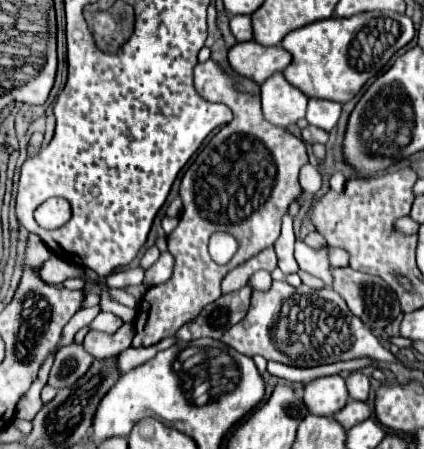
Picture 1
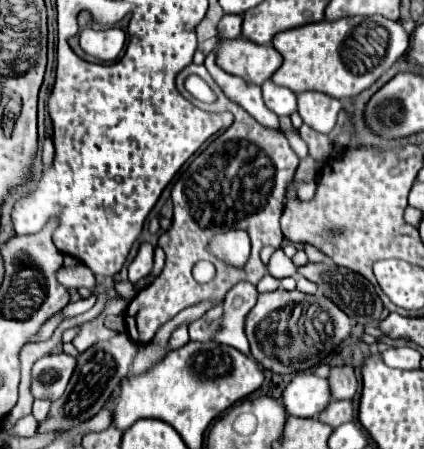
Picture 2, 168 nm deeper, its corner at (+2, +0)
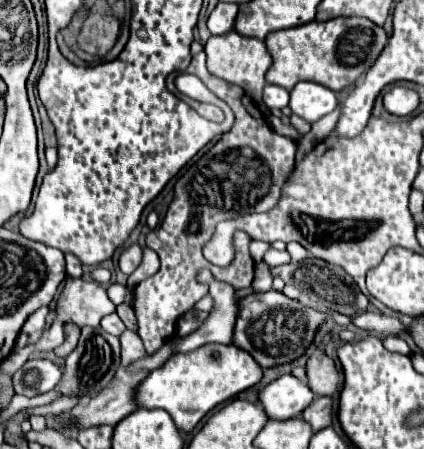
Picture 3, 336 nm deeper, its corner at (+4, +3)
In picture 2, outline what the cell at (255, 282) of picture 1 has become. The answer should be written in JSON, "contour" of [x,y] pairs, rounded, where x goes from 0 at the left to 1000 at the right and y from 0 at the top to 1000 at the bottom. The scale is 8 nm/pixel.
{"contour":[[[557,630],[528,666],[528,715],[514,742],[505,746],[505,759],[557,773],[561,782],[590,791],[585,755],[575,746],[575,706],[608,670],[608,644],[594,630]]]}

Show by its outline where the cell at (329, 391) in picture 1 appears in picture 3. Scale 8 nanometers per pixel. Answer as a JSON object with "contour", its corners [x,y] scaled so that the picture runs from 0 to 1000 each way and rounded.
{"contour":[[[670,833],[637,851],[608,882],[623,918],[637,935],[703,931],[708,918],[736,895],[741,878],[722,851],[708,851],[689,833]]]}

